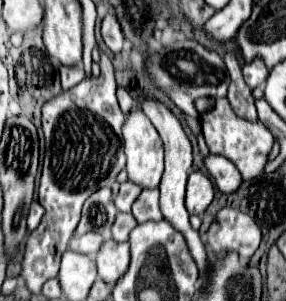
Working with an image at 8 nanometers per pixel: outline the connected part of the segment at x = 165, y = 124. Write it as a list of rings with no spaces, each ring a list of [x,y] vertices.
[[[145,100],[143,102],[143,112],[151,118],[153,126],[157,128],[161,140],[163,140],[163,146],[165,146],[165,172],[163,172],[163,180],[161,180],[161,186],[159,186],[159,192],[161,192],[161,198],[159,198],[159,208],[161,208],[161,214],[163,218],[183,234],[185,242],[187,242],[187,248],[189,248],[189,254],[193,256],[197,268],[199,268],[199,278],[205,282],[211,274],[211,260],[209,260],[209,254],[207,254],[207,248],[199,236],[197,230],[191,228],[189,224],[189,212],[185,208],[185,184],[187,184],[187,176],[191,172],[191,142],[187,138],[187,134],[183,132],[181,128],[181,122],[161,104],[161,102],[155,102],[155,100]]]

